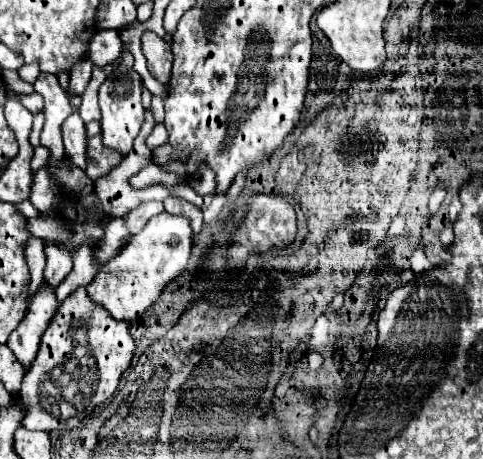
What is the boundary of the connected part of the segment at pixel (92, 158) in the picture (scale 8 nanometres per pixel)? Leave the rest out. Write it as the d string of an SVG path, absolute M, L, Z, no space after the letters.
M95 136L87 144L87 176L91 180L97 180L99 176L107 174L111 168L115 168L121 162L121 154L105 148L101 144L101 136Z

